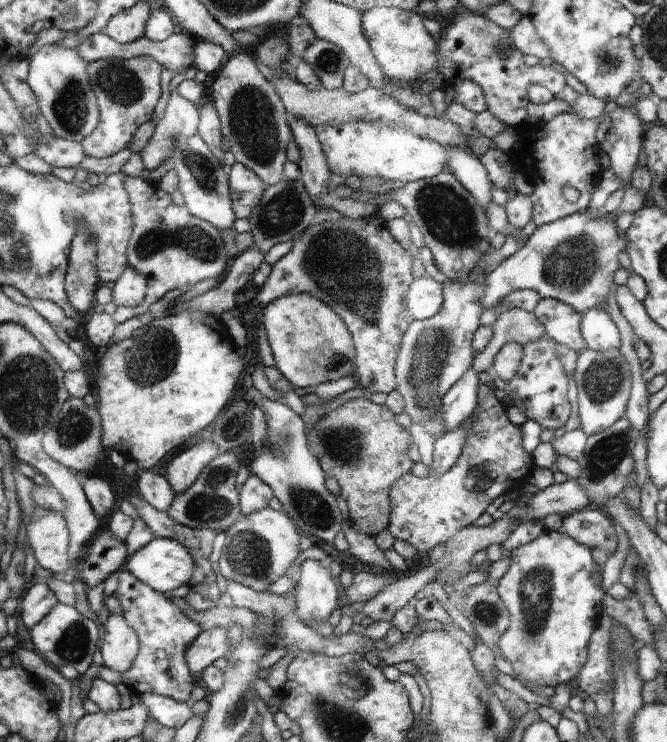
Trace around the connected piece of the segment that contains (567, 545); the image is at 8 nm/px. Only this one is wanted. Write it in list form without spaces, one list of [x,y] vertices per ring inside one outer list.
[[[544,530],[538,538],[524,544],[524,546],[518,546],[514,548],[510,553],[511,560],[510,566],[507,572],[499,580],[498,584],[495,584],[498,588],[501,599],[505,601],[511,614],[511,622],[509,623],[508,630],[500,636],[499,644],[497,648],[502,652],[504,659],[508,660],[514,668],[515,678],[517,678],[524,686],[553,686],[557,687],[560,682],[568,682],[572,678],[576,678],[578,672],[582,672],[582,667],[586,664],[586,646],[590,642],[592,632],[594,632],[594,626],[598,622],[598,614],[604,610],[600,604],[602,604],[602,595],[604,594],[601,582],[602,582],[602,570],[596,568],[594,559],[592,558],[591,549],[588,546],[574,540],[573,537],[567,534],[560,533],[554,530]]]

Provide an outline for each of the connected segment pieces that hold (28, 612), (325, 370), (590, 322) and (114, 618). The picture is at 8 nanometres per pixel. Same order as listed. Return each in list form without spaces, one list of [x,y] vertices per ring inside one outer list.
[[[40,579],[34,580],[22,597],[21,616],[30,631],[61,603],[50,584]]]
[[[306,293],[287,295],[266,305],[263,316],[275,367],[294,388],[337,381],[354,372],[353,335],[329,305]]]
[[[594,309],[582,313],[580,336],[596,352],[611,352],[620,348],[620,332],[607,310]]]
[[[116,599],[107,602],[109,611],[106,638],[102,641],[102,660],[104,665],[118,672],[129,671],[141,652],[141,642],[136,630],[122,616],[120,604]]]

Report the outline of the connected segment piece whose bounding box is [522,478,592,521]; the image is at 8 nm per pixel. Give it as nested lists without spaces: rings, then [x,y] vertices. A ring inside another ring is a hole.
[[[569,478],[562,484],[553,484],[539,490],[524,508],[523,520],[542,521],[548,514],[561,515],[562,517],[572,512],[592,506],[584,488],[578,486],[574,479]]]

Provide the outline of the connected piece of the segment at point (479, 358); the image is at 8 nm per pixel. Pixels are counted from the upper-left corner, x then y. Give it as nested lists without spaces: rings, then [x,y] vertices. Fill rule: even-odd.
[[[516,307],[497,315],[492,330],[493,335],[486,348],[476,354],[472,366],[474,372],[491,371],[493,360],[504,344],[515,342],[524,346],[528,342],[540,340],[547,333],[543,323],[534,318],[533,313]]]

